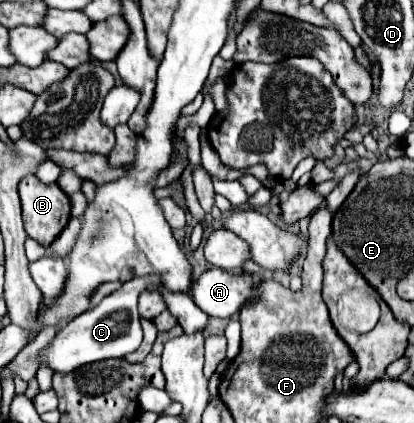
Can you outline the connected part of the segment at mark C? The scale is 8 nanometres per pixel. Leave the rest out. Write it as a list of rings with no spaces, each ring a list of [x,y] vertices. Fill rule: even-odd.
[[[142,276],[130,282],[124,282],[116,292],[106,296],[96,308],[86,310],[84,314],[76,316],[62,332],[56,334],[52,344],[42,350],[40,364],[46,362],[54,372],[72,372],[78,366],[106,360],[106,358],[124,358],[126,354],[134,352],[142,342],[142,326],[140,314],[136,310],[138,294],[148,288],[148,284],[160,284],[158,276]]]

